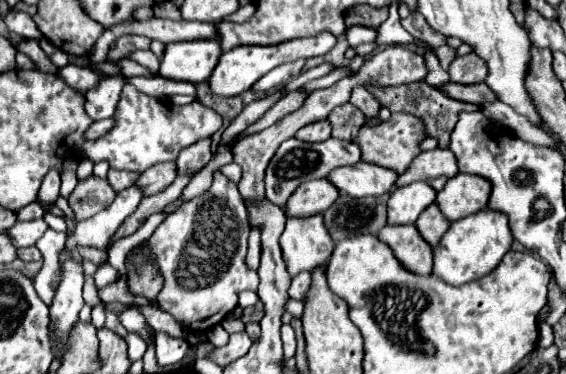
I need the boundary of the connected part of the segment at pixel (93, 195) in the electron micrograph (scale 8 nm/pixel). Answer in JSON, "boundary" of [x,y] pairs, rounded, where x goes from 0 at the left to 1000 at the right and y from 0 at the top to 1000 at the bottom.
{"boundary":[[[159,471],[155,481],[138,487],[138,497],[124,519],[120,540],[124,540],[127,561],[134,567],[134,588],[152,588],[152,583],[173,572],[177,561],[184,561],[187,551],[194,551],[201,524],[205,524],[205,513],[194,503],[194,492],[187,481]]]}

